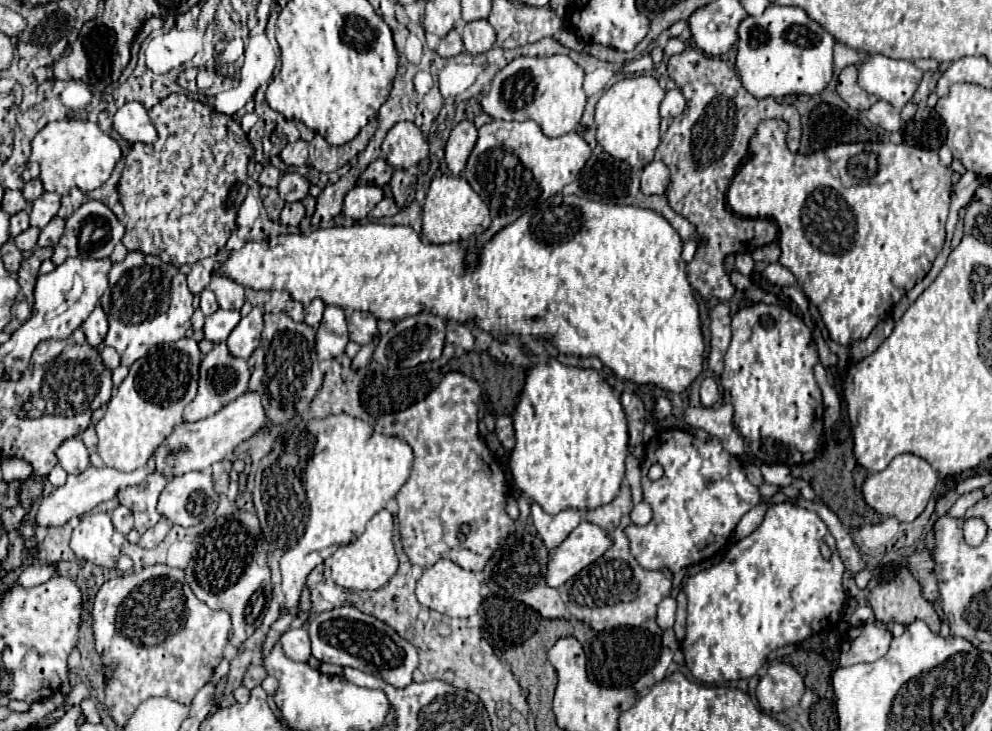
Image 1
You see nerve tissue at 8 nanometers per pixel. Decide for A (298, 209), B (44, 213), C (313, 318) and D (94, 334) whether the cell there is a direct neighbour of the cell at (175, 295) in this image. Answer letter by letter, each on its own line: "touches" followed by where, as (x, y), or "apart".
A: apart
B: apart
C: apart
D: touches (107, 320)

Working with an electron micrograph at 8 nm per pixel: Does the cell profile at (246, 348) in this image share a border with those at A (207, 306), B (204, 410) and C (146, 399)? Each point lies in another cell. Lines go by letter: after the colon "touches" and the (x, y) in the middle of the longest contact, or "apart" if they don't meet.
A: apart
B: touches (232, 353)
C: apart

